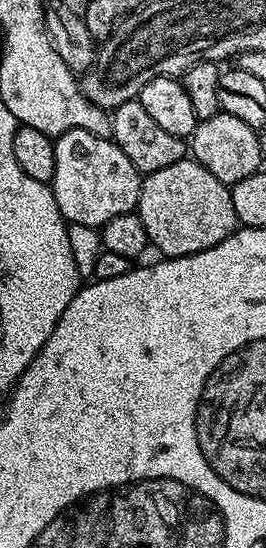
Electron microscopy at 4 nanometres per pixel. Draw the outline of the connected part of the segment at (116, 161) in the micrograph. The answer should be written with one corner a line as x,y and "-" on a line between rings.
72,128
70,132
56,137
55,174
51,187
59,210
69,224
81,223
83,226
100,230
107,222
111,222
111,218
119,218
119,214
134,211
139,202
142,179
142,173
137,171
131,158
127,158
127,154
123,154
123,150
119,150
119,146
114,144
112,139
96,136
78,128

